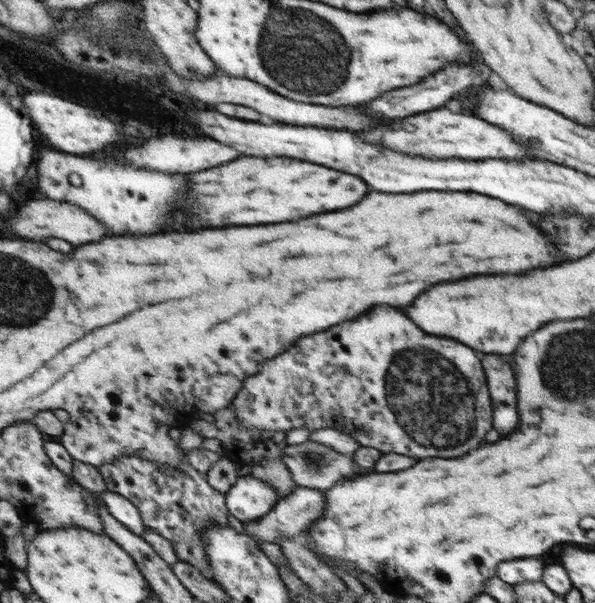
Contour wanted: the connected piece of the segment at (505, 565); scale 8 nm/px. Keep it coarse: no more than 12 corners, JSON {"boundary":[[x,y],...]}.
{"boundary":[[544,560],[500,562],[496,577],[508,584],[542,582]]}

